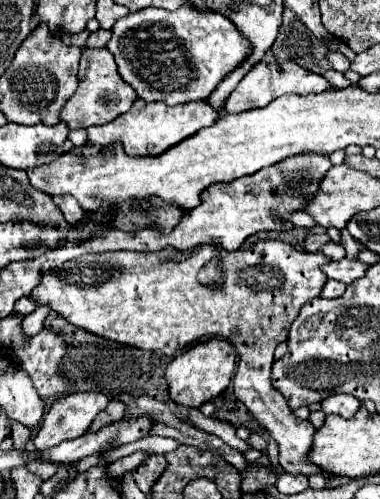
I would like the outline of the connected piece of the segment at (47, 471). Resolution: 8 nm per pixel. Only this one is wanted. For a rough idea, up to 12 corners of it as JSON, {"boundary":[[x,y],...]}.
{"boundary":[[29,461],[26,468],[46,481],[56,473],[57,464]]}

